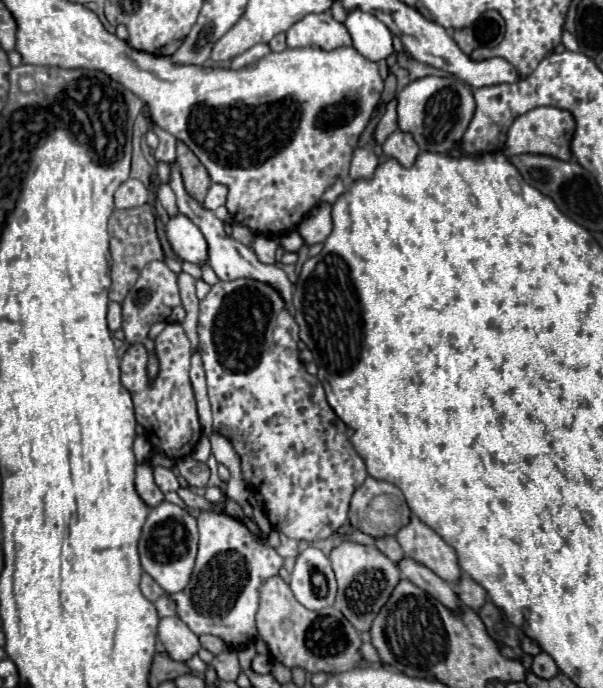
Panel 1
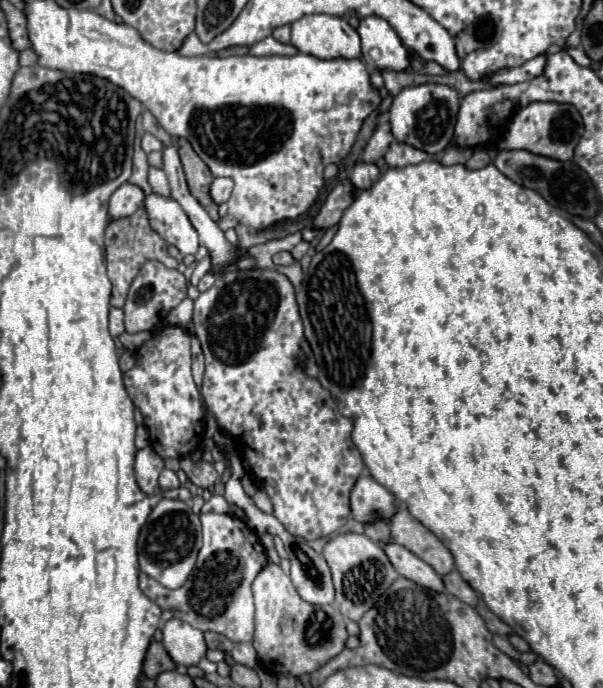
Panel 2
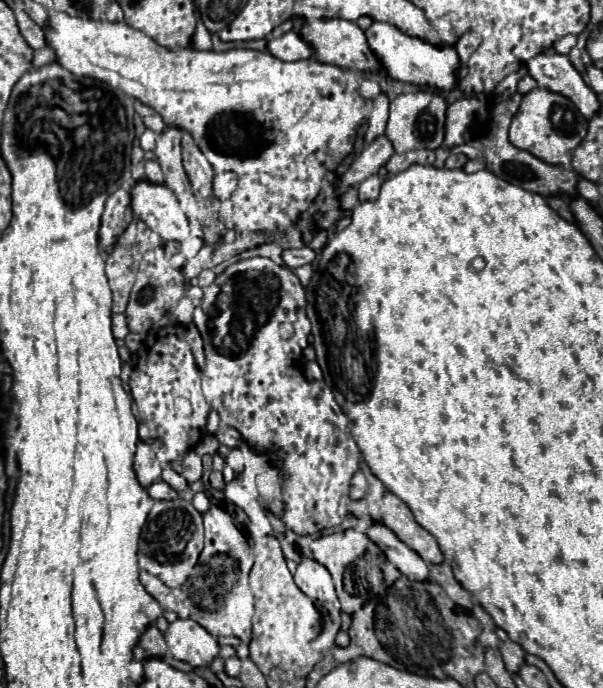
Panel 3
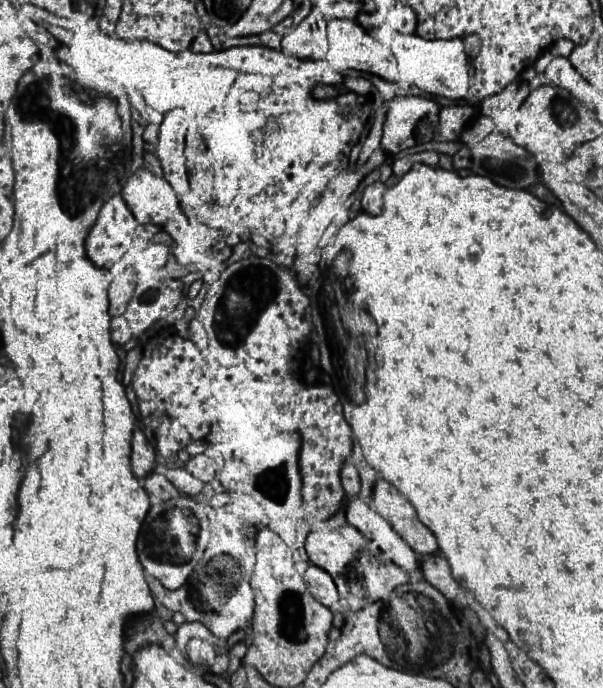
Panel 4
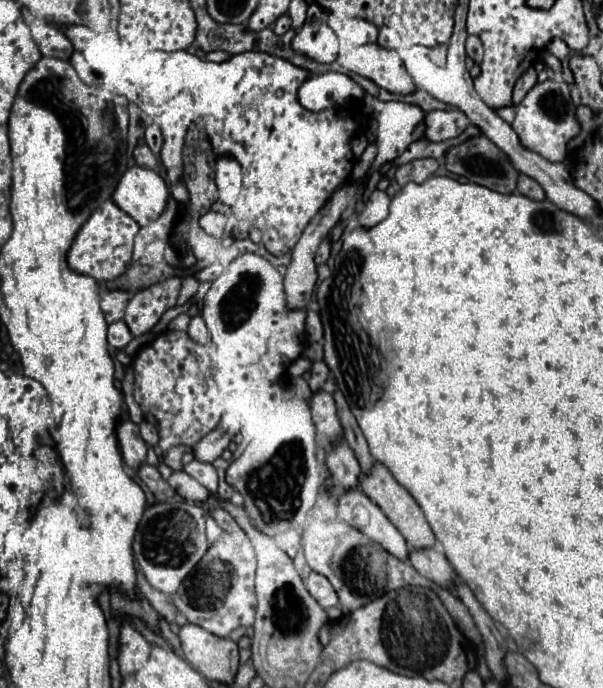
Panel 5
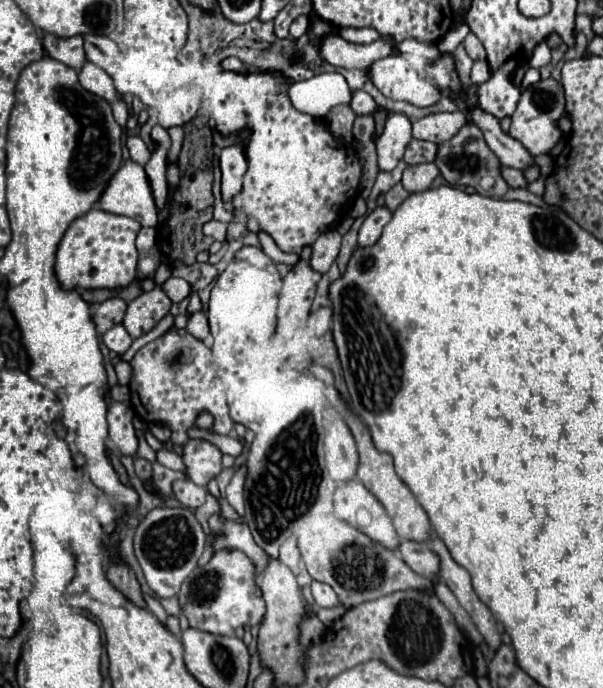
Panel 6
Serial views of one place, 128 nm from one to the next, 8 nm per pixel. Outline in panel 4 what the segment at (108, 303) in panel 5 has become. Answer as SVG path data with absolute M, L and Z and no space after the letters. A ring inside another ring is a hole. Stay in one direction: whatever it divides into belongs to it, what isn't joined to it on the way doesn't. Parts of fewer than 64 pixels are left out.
M114 278L108 288L108 300L110 300L110 316L120 316L126 312L126 306L132 298L134 282L130 278Z

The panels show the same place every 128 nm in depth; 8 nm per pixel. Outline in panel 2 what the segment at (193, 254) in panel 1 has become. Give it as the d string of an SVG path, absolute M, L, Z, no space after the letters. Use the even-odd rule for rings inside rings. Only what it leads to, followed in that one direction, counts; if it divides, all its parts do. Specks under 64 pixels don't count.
M150 194L144 200L144 208L148 210L150 226L168 242L174 244L180 254L196 254L200 240L198 232L190 224L188 216L180 208L180 204L172 198Z

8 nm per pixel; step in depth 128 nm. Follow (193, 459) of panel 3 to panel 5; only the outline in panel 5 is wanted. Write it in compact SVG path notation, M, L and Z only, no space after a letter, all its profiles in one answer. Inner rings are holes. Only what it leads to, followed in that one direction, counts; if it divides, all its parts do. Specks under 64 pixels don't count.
M194 458L188 466L184 466L184 472L194 476L202 486L206 486L212 494L216 494L218 476L216 476L216 468L210 462L200 462L200 460Z

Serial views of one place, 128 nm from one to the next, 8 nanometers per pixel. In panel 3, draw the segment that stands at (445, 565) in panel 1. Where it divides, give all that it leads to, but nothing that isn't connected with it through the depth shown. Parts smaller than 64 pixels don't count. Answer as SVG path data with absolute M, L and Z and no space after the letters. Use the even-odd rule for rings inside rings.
M386 494L380 502L382 508L382 524L410 550L414 550L418 556L422 556L428 564L440 564L444 562L442 552L438 548L436 538L426 532L416 520L412 518L410 508L396 496Z

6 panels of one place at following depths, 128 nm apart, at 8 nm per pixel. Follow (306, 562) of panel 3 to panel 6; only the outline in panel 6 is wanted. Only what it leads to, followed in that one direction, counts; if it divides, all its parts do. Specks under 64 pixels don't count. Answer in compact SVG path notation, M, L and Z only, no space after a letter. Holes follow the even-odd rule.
M316 580L312 582L312 596L314 596L314 602L318 606L322 606L322 608L334 608L334 606L338 606L336 592L328 584L324 584L324 582L316 582Z

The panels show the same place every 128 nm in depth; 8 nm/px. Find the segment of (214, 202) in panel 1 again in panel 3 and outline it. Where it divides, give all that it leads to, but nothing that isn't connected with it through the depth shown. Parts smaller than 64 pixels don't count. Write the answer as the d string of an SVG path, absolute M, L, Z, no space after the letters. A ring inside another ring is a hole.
M232 172L216 174L216 178L214 178L214 194L216 194L218 190L226 192L226 196L218 196L218 194L216 194L216 198L226 200L226 198L234 192L234 188L236 188L236 174L232 174Z

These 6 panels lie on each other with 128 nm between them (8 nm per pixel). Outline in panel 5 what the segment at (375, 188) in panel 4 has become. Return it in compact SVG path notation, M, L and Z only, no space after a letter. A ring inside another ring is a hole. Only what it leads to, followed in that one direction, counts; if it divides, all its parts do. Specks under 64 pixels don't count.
M374 190L372 196L368 198L364 210L360 212L360 226L376 226L380 220L384 220L388 216L388 204L390 204L390 198L386 192L382 190Z

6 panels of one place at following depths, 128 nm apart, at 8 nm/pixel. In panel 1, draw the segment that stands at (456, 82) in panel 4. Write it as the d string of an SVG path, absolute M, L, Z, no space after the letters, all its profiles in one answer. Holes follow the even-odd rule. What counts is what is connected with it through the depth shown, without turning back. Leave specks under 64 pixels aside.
M356 8L346 14L344 26L352 36L352 46L368 60L378 62L392 54L392 34L376 16Z

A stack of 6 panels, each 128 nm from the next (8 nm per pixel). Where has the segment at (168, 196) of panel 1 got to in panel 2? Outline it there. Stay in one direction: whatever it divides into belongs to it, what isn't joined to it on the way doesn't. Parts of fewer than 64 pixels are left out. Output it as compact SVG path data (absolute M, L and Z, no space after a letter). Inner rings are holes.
M150 168L150 176L148 176L148 182L154 190L154 194L160 194L160 196L170 196L170 188L168 188L168 178L164 174L164 170L158 170L158 168Z

